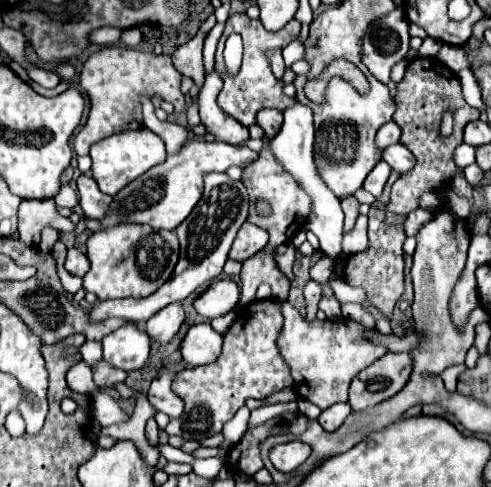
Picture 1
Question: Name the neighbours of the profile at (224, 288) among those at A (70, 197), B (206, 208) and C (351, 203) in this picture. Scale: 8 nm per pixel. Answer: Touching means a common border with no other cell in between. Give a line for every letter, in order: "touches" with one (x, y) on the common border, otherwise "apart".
A: apart
B: touches (209, 283)
C: apart

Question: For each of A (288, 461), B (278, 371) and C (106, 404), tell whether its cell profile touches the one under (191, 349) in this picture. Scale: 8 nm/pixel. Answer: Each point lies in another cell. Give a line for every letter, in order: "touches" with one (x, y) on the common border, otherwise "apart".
A: apart
B: touches (213, 361)
C: apart

